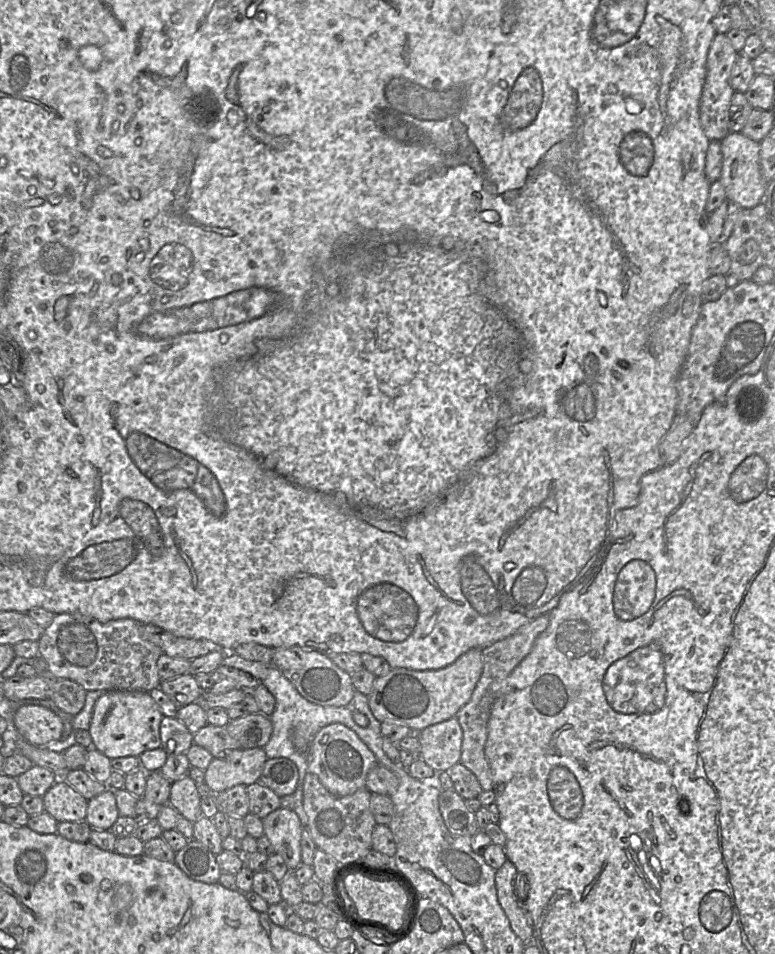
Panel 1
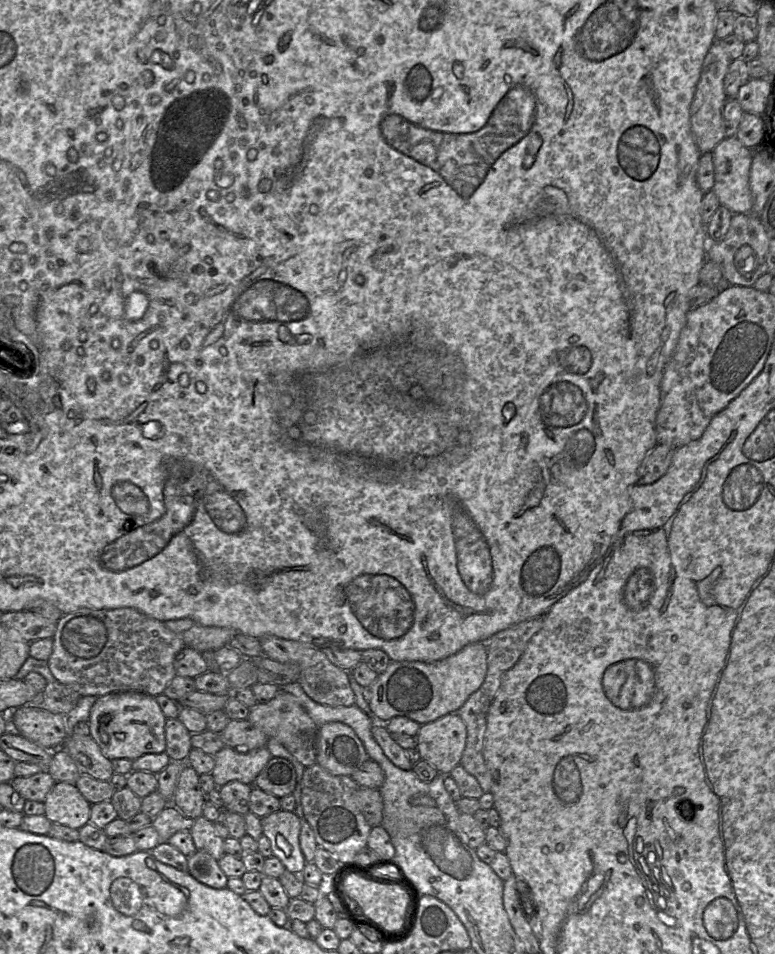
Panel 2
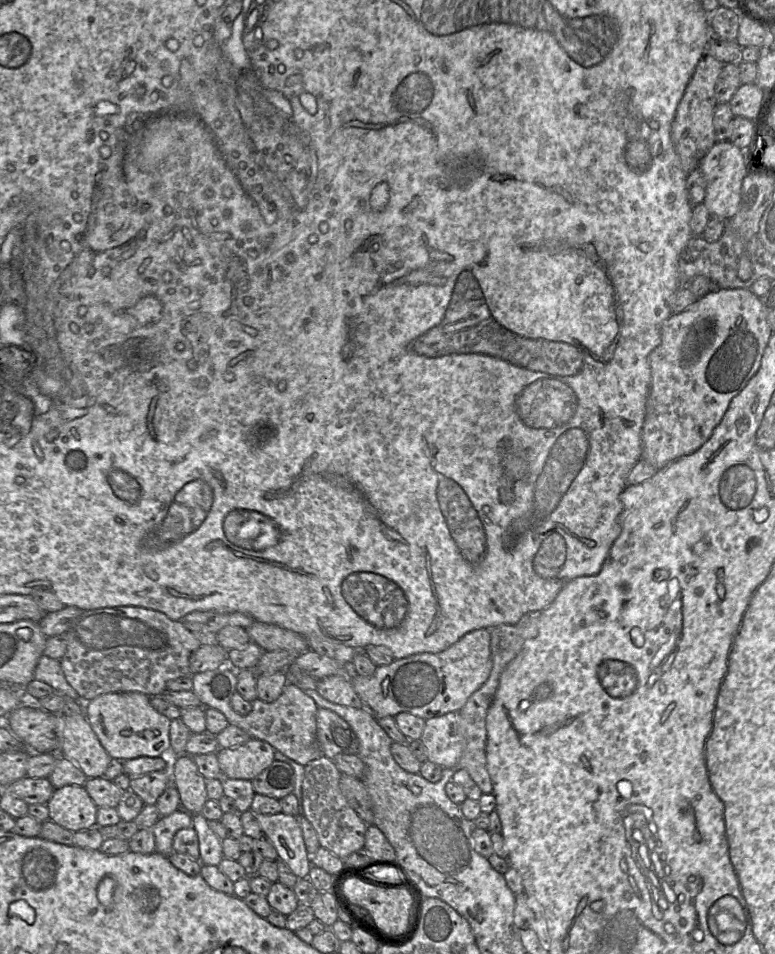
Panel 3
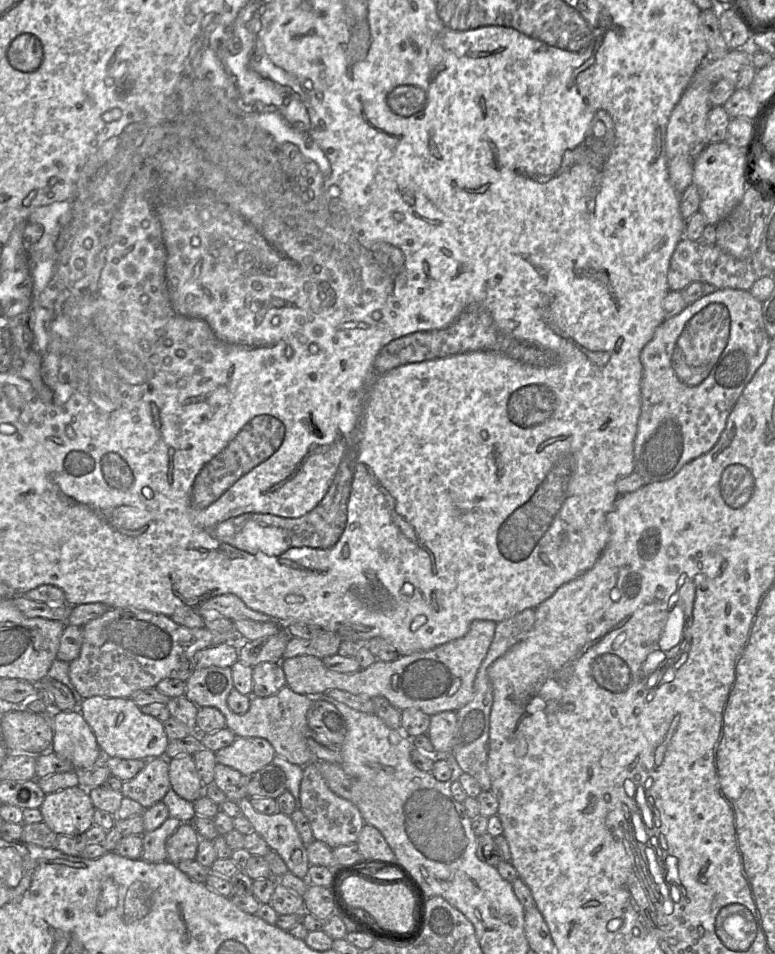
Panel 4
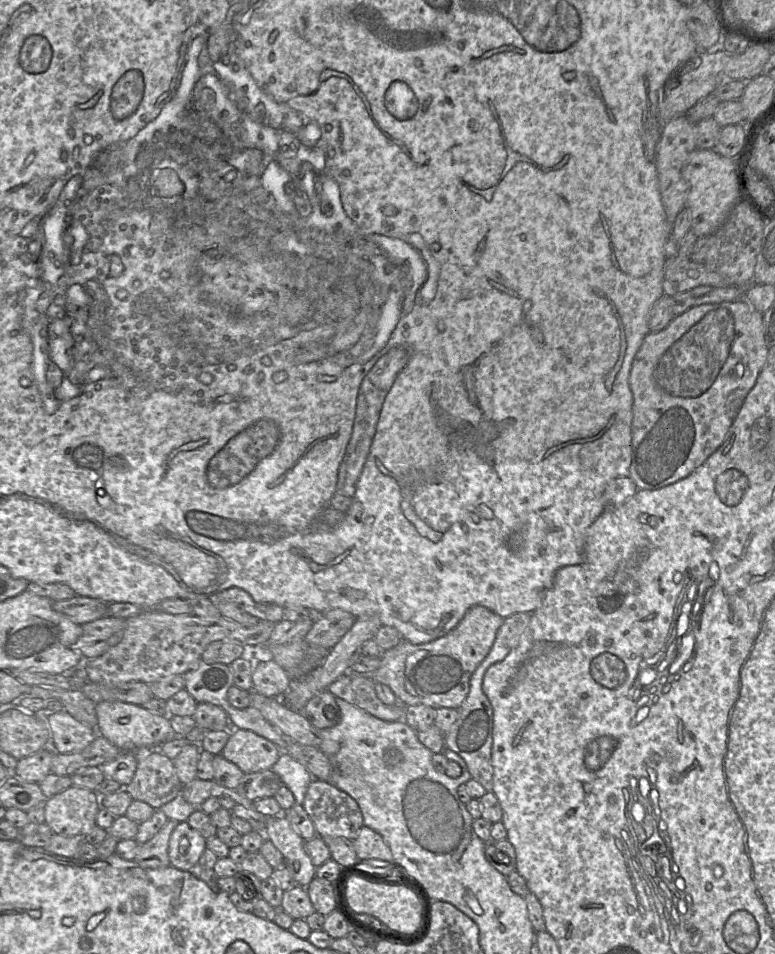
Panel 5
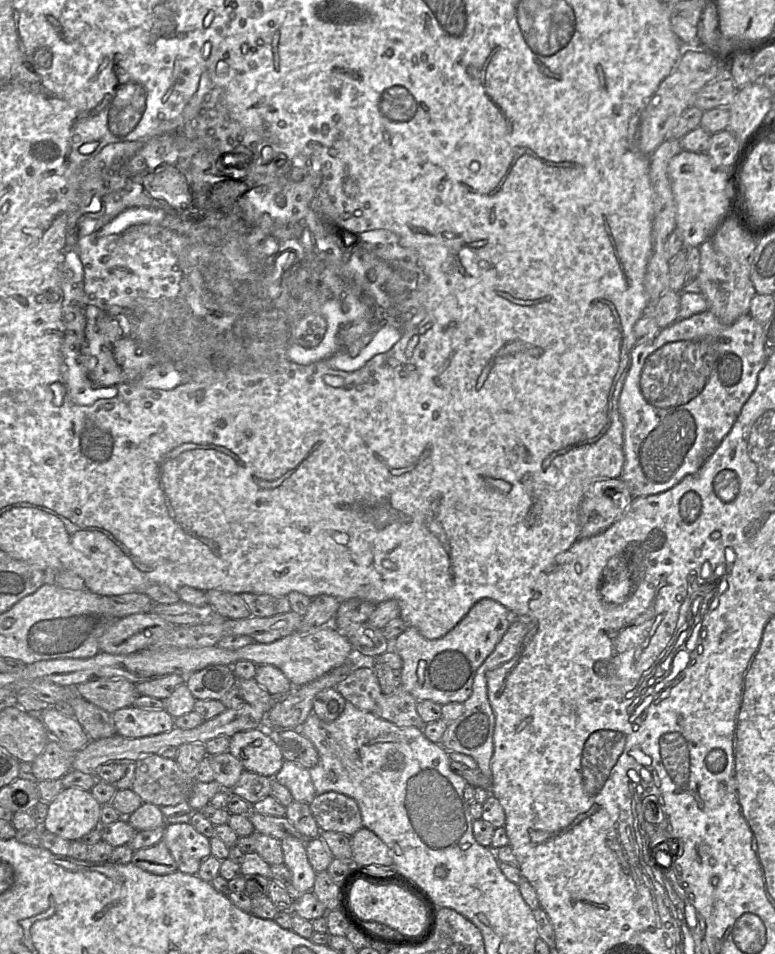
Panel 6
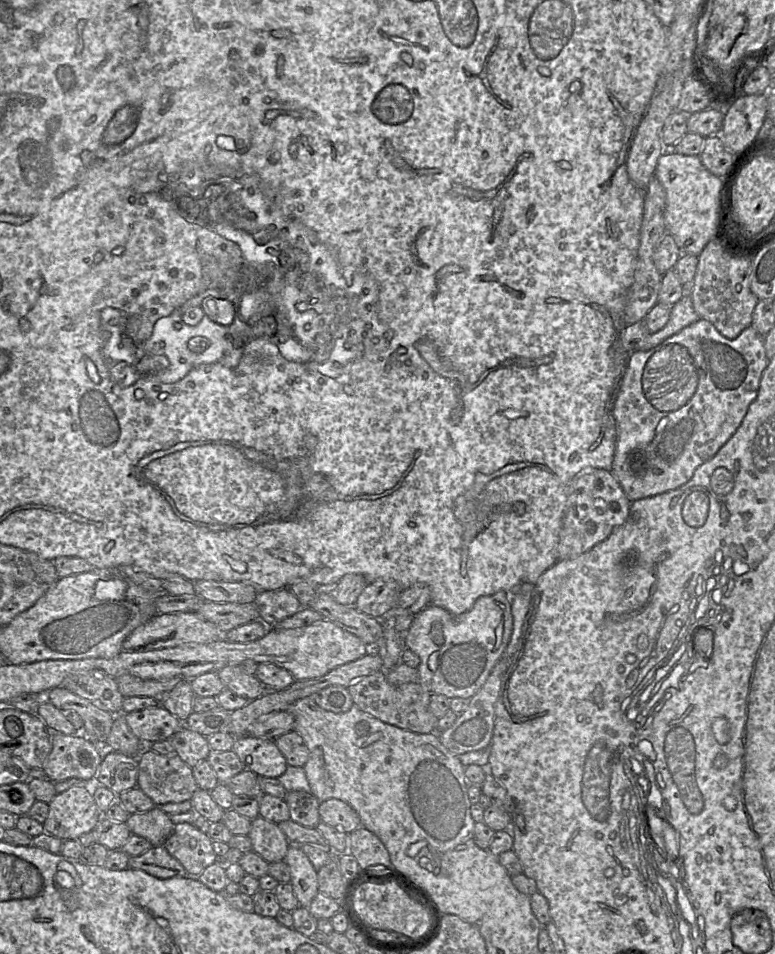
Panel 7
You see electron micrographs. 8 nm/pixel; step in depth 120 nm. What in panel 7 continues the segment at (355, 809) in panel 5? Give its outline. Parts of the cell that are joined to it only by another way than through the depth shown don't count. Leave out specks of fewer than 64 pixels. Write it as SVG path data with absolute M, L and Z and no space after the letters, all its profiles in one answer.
M331 798L319 805L320 821L338 830L350 834L362 827L357 812L346 802Z

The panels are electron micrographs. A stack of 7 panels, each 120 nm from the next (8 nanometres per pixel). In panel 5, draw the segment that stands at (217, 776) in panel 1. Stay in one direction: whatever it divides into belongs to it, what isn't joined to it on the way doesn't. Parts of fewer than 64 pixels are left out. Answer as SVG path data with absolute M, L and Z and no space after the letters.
M230 729L229 739L220 755L238 766L244 774L250 774L271 769L282 752L274 743L250 730Z

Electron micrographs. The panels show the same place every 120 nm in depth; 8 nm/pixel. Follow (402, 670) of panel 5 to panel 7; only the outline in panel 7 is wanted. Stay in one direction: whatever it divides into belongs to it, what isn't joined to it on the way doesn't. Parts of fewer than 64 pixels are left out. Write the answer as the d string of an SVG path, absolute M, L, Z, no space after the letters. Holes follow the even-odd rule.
M499 591L479 597L469 611L458 616L432 604L422 609L404 634L406 649L420 658L418 682L432 694L448 698L472 698L484 685L510 641L513 632L511 606L511 594ZM434 623L442 625L445 637L442 646L436 645L431 639Z

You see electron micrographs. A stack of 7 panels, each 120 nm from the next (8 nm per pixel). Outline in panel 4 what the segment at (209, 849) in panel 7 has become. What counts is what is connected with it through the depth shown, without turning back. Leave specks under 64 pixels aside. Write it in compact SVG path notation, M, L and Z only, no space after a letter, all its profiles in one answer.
M183 822L166 842L167 861L177 865L184 860L196 859L200 838L197 830L191 823Z

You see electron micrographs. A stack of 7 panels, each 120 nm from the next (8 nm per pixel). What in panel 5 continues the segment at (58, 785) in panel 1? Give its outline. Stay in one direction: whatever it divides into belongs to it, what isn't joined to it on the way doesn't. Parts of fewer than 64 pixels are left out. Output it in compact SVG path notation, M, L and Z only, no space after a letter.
M70 786L43 803L45 823L54 834L83 837L96 826L101 808L96 791Z

